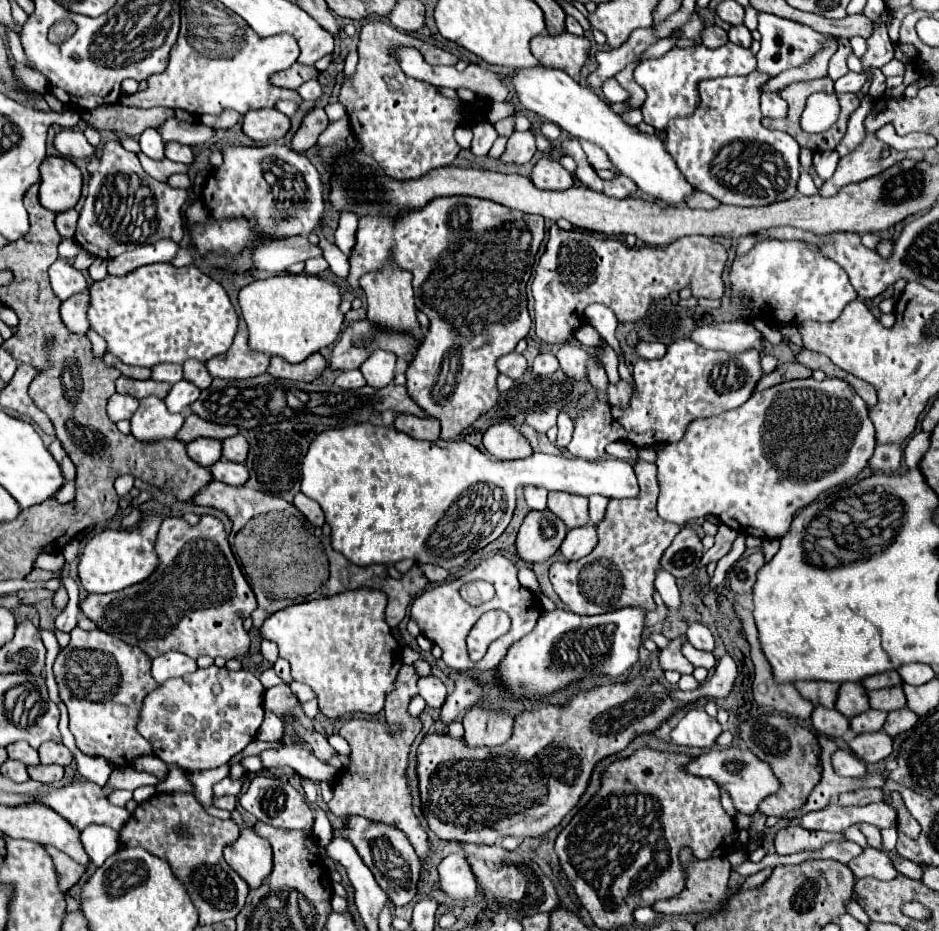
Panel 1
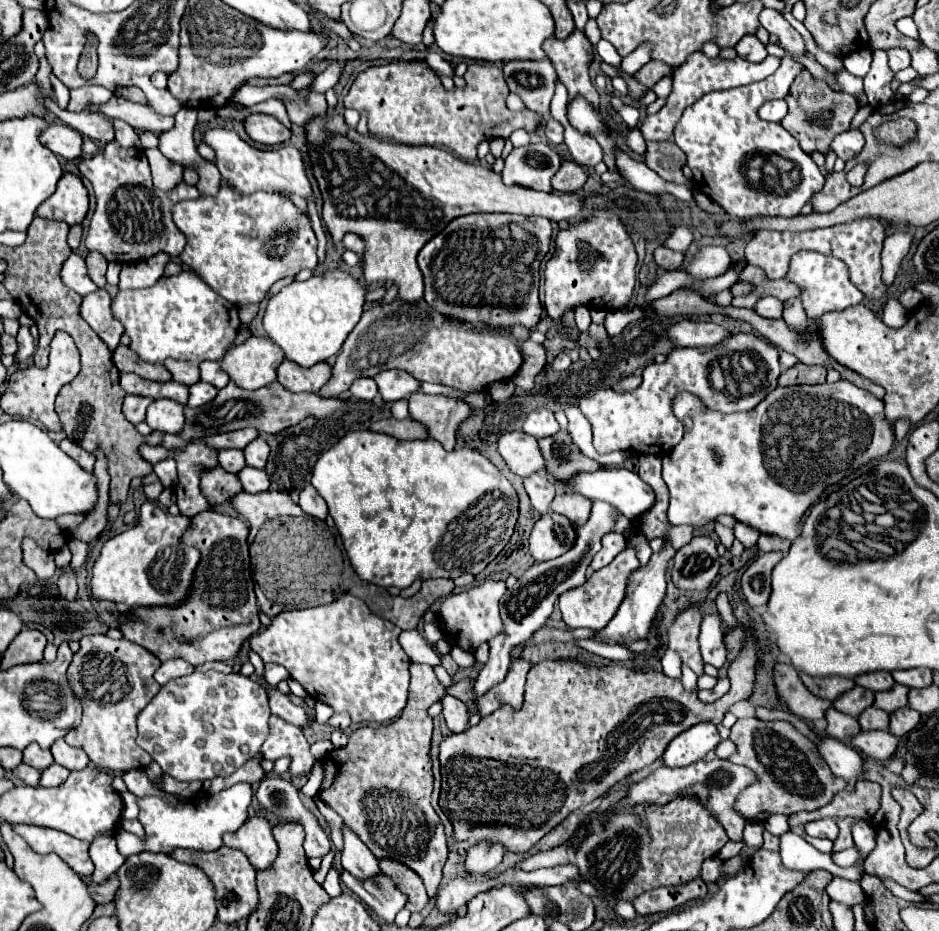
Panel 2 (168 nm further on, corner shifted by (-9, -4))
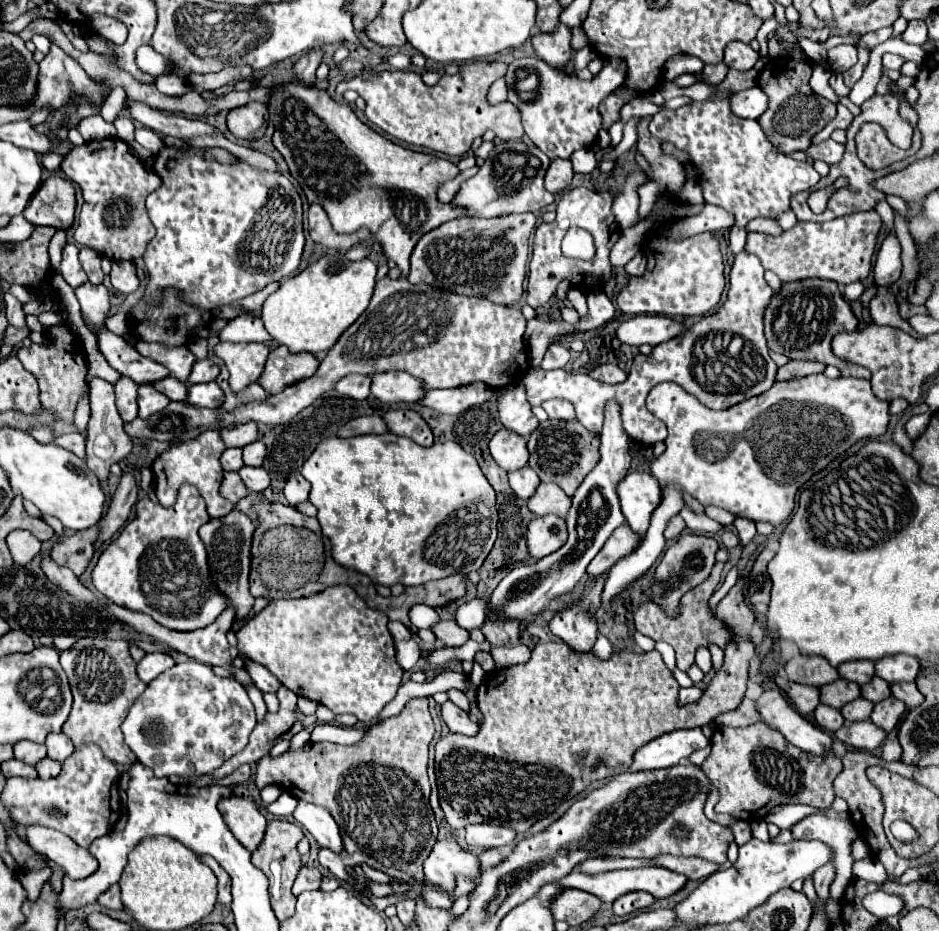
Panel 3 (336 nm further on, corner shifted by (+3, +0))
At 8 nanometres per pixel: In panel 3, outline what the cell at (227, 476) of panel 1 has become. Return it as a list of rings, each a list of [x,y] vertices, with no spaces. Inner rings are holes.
[[[244,466],[242,470],[238,470],[238,474],[242,476],[242,480],[250,492],[264,492],[270,486],[270,476],[264,468]]]

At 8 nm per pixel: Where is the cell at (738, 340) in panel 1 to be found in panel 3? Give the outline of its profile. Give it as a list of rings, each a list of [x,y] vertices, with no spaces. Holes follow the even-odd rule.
[[[632,316],[616,328],[616,338],[630,346],[658,346],[684,330],[680,322],[666,316]]]

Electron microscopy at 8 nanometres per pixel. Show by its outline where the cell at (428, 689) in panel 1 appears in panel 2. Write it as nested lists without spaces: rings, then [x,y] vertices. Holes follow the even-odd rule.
[[[446,694],[442,700],[442,716],[452,732],[464,732],[468,728],[468,708],[462,700]]]

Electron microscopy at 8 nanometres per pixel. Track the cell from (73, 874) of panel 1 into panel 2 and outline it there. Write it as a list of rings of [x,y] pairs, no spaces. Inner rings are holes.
[[[108,876],[108,878],[106,878],[104,882],[100,882],[100,884],[96,884],[96,882],[88,880],[88,878],[82,878],[82,880],[86,882],[88,892],[92,894],[94,902],[98,902],[98,904],[112,902],[112,898],[114,898],[114,894],[116,894],[116,890],[118,890],[118,878],[116,878],[116,876]]]

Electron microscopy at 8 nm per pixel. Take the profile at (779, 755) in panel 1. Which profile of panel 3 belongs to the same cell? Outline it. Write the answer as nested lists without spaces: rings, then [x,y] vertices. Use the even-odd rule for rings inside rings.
[[[762,722],[744,726],[744,728],[720,726],[714,730],[714,736],[710,738],[710,748],[712,748],[712,752],[704,760],[702,770],[704,770],[704,774],[708,774],[710,782],[720,790],[720,800],[714,808],[716,812],[724,812],[738,820],[752,822],[752,820],[762,820],[778,804],[808,804],[818,810],[826,810],[826,808],[830,808],[830,804],[834,800],[832,782],[842,770],[842,760],[834,752],[824,754],[824,758],[808,756],[802,750],[798,750],[796,746],[790,746],[776,730],[768,728]]]

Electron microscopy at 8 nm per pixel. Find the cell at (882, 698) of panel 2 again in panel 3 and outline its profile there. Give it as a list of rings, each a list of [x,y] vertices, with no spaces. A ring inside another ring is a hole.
[[[874,676],[872,682],[868,682],[868,684],[864,684],[860,688],[860,692],[862,692],[862,698],[866,698],[866,700],[870,700],[870,702],[876,704],[876,702],[880,702],[880,700],[884,700],[884,698],[890,696],[890,684],[884,682],[882,678]]]

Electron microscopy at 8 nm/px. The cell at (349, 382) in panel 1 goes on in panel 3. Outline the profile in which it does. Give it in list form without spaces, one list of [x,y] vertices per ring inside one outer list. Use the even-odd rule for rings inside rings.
[[[346,374],[336,382],[336,390],[348,398],[354,400],[364,400],[370,394],[370,382],[372,376],[362,376],[362,374]]]

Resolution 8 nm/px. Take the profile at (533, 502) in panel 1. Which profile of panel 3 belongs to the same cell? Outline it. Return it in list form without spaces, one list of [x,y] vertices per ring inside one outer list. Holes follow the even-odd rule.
[[[524,466],[524,470],[510,472],[508,476],[510,476],[510,486],[512,486],[514,494],[524,498],[524,500],[528,500],[536,492],[536,488],[540,484],[540,478],[536,476],[536,472],[532,468],[528,468],[528,466]]]

